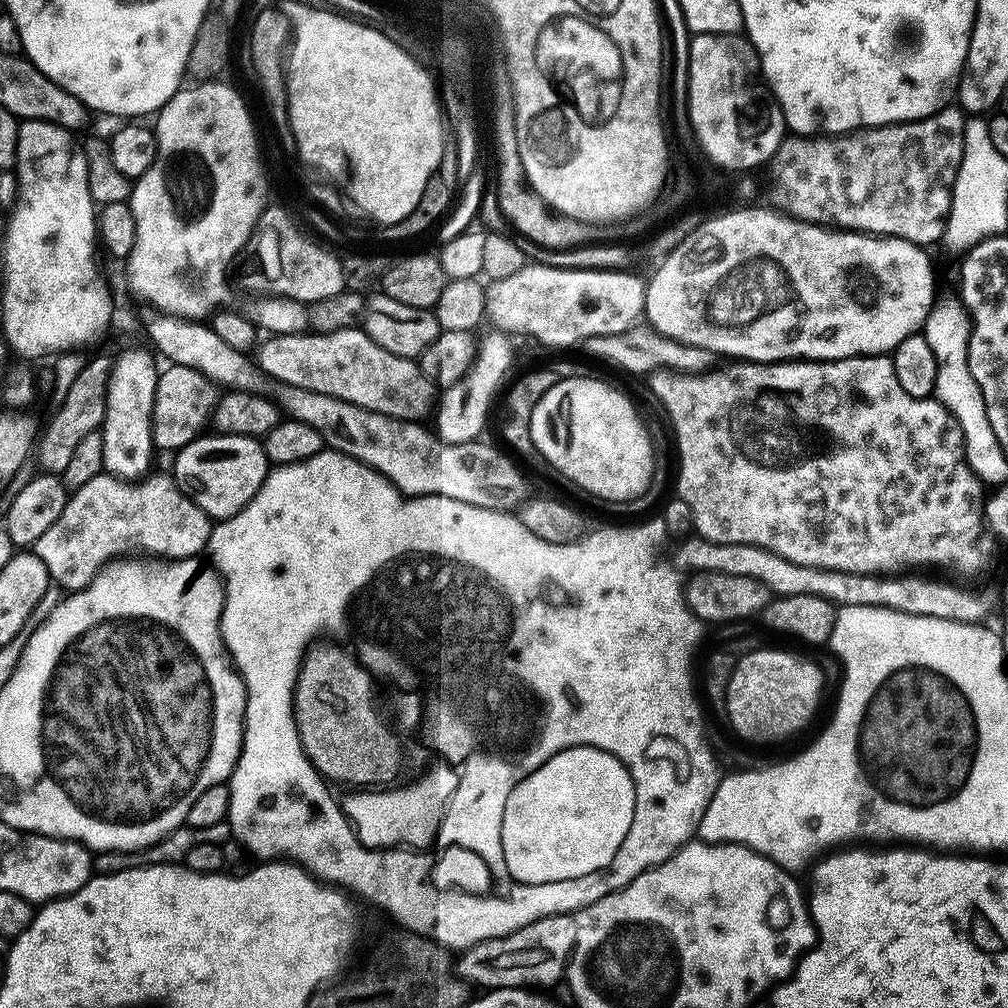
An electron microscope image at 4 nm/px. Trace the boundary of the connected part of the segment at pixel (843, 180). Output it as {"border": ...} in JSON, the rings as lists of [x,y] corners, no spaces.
{"border":[[[945,106],[933,116],[923,116],[921,120],[909,120],[899,124],[886,124],[879,128],[864,128],[849,134],[833,136],[797,136],[785,135],[784,141],[778,146],[776,155],[770,161],[770,168],[776,171],[776,180],[780,190],[779,207],[789,216],[796,216],[800,220],[809,220],[812,224],[835,226],[850,232],[867,232],[873,236],[893,236],[899,240],[909,240],[911,244],[929,246],[935,240],[939,241],[944,234],[944,226],[948,218],[948,211],[952,205],[952,187],[956,181],[956,172],[960,169],[962,154],[964,153],[964,125],[966,116],[959,107]]]}

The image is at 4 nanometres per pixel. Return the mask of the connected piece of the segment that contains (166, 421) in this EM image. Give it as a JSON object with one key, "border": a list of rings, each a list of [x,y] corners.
{"border":[[[172,364],[165,372],[163,369],[156,382],[156,397],[152,407],[152,441],[155,447],[179,450],[197,439],[215,417],[221,397],[221,385],[197,368]]]}

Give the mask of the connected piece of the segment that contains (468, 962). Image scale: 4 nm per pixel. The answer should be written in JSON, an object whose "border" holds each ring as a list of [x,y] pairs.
{"border":[[[590,906],[577,912],[563,912],[560,916],[547,916],[530,926],[522,926],[509,936],[499,936],[493,940],[483,940],[463,949],[456,960],[455,975],[465,985],[477,984],[480,990],[493,988],[523,988],[540,986],[536,984],[556,984],[564,980],[566,962],[564,956],[580,930],[584,930],[590,920]]]}

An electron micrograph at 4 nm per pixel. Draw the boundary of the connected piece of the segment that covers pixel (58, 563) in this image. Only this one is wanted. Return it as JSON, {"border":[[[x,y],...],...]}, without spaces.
{"border":[[[101,474],[69,495],[58,522],[34,545],[36,556],[42,558],[55,583],[57,580],[69,593],[79,592],[117,558],[139,548],[168,556],[164,558],[169,561],[196,558],[207,549],[213,521],[171,475],[152,475],[139,482],[125,482],[118,476]]]}

